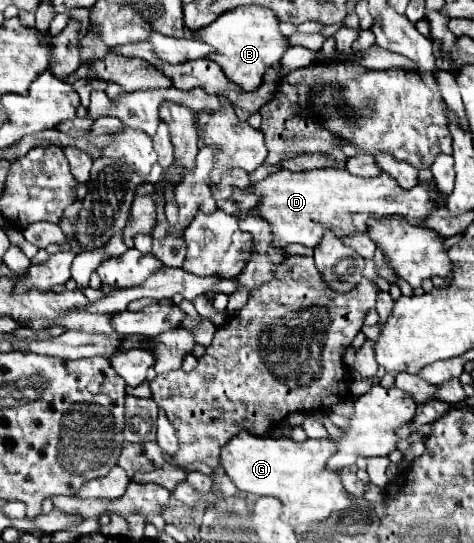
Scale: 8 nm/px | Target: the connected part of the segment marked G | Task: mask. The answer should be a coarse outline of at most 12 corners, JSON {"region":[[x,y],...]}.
{"region":[[242,430],[220,462],[292,526],[344,510],[332,440]]}

